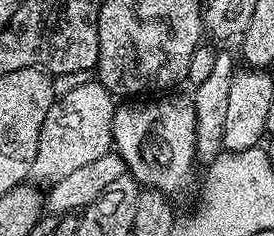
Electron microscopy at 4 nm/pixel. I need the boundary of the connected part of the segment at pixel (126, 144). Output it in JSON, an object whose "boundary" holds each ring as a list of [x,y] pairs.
{"boundary":[[[177,93],[154,98],[154,103],[138,102],[138,107],[118,106],[113,113],[113,147],[125,161],[128,174],[164,193],[187,190],[196,162],[195,105],[188,94],[173,94]]]}

